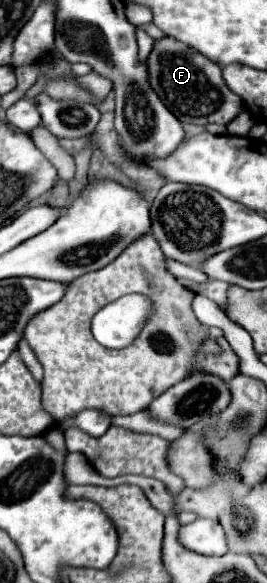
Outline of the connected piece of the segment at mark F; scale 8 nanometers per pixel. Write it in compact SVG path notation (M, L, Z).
M162 36L154 42L154 48L146 60L148 82L152 90L160 96L164 106L180 120L188 124L230 124L242 110L244 102L236 96L222 78L220 64L212 64L194 48L180 44L180 40L172 40L172 36Z

